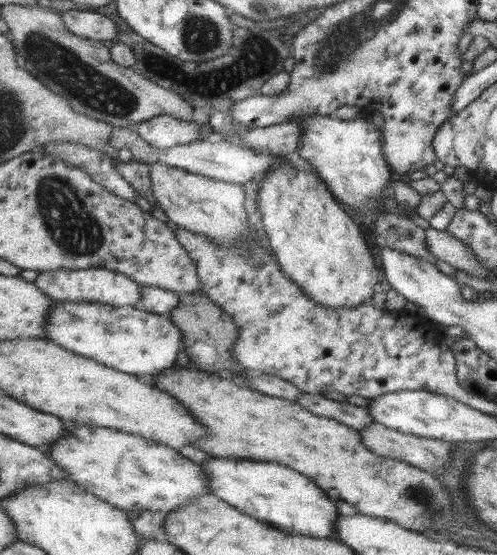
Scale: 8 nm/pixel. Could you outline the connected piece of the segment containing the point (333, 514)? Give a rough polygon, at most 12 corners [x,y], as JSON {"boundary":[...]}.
{"boundary":[[208,456],[211,492],[292,534],[336,538],[334,498],[275,462]]}

